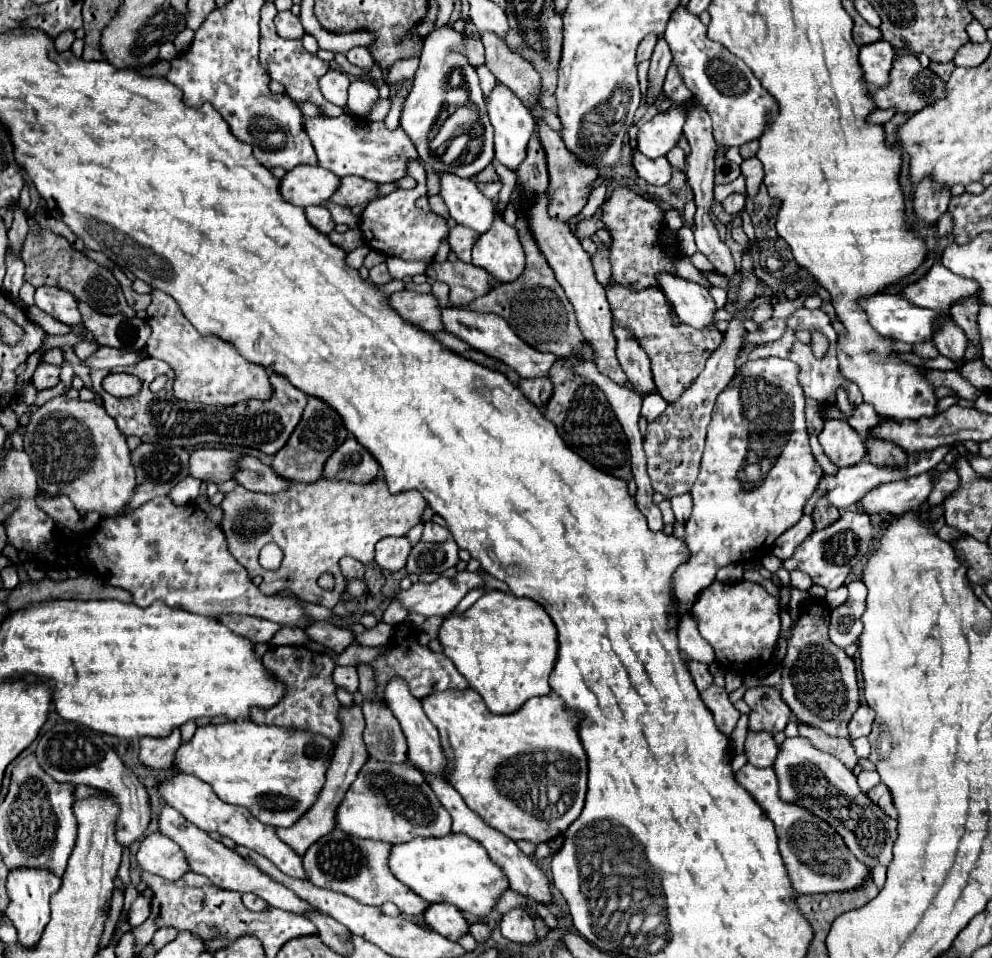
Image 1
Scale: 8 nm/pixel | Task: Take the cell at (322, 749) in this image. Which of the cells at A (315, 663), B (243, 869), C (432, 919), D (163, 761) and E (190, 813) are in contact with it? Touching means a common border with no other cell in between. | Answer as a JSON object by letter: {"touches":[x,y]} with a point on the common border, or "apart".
{"A":{"touches":[293,728]},"B":"apart","C":"apart","D":{"touches":[174,754]},"E":{"touches":[225,801]}}

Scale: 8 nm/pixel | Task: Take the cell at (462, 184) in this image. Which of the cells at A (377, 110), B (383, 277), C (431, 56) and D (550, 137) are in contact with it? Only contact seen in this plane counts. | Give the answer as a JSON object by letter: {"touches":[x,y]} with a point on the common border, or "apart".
{"A":"apart","B":"apart","C":{"touches":[456,175]},"D":"apart"}

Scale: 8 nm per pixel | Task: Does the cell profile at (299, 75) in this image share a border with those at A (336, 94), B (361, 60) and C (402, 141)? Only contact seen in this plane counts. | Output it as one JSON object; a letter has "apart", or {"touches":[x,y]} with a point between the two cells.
{"A":{"touches":[322,92]},"B":"apart","C":{"touches":[331,117]}}

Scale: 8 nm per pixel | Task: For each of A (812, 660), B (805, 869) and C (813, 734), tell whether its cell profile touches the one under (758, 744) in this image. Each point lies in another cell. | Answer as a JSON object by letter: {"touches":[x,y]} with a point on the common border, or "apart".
{"A":"apart","B":{"touches":[759,766]},"C":"apart"}

